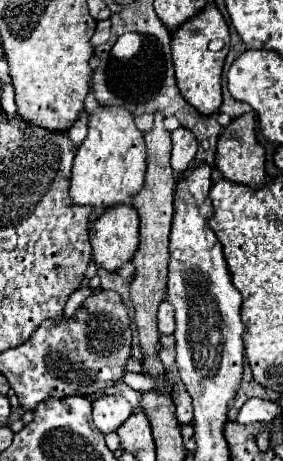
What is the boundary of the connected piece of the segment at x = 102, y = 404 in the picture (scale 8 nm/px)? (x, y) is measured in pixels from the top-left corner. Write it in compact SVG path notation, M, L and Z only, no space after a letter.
M108 394L92 402L92 412L94 412L94 426L100 432L108 434L114 432L134 412L134 408L124 396Z

